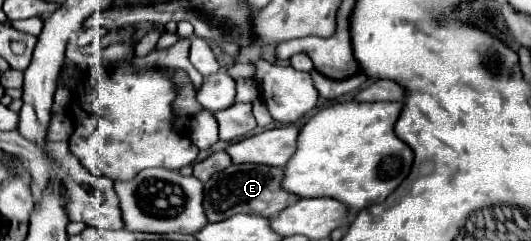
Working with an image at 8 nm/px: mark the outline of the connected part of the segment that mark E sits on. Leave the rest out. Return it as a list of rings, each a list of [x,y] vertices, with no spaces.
[[[253,163],[231,165],[225,171],[215,173],[205,183],[205,199],[203,199],[203,207],[205,207],[209,223],[225,221],[237,213],[255,213],[261,217],[277,217],[281,213],[281,209],[299,201],[299,197],[295,197],[293,193],[287,193],[281,187],[281,179],[283,179],[281,167],[253,165]]]

